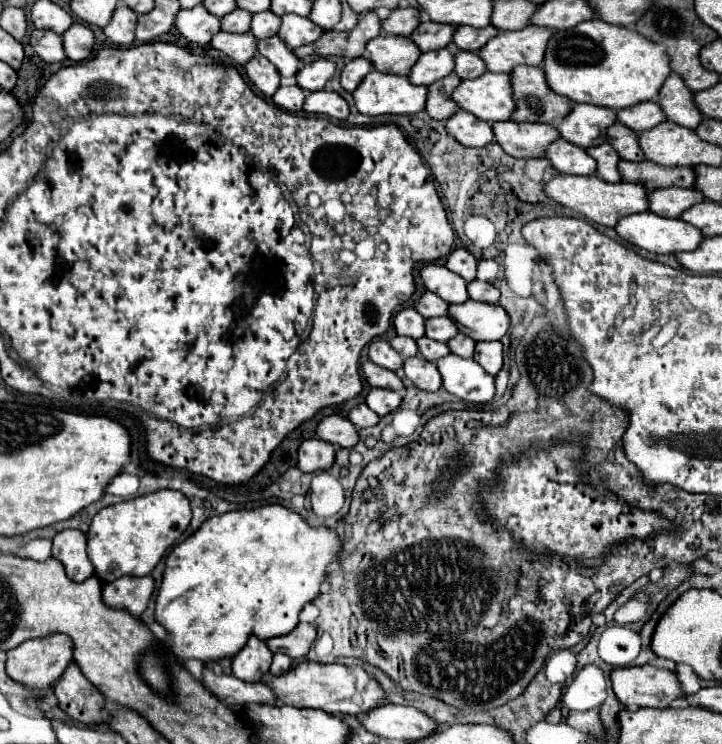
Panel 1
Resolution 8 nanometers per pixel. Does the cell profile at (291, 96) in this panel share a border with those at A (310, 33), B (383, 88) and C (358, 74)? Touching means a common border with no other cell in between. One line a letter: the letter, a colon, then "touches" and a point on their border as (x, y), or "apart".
A: apart
B: apart
C: apart

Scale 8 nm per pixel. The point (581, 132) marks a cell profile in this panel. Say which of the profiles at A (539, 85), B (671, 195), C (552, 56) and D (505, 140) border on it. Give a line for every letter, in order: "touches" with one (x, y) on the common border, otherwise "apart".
A: touches (566, 115)
B: apart
C: touches (595, 105)
D: touches (558, 130)

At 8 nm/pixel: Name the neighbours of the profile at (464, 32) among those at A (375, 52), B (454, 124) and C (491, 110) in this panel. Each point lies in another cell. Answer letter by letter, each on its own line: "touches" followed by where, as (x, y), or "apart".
A: apart
B: apart
C: apart

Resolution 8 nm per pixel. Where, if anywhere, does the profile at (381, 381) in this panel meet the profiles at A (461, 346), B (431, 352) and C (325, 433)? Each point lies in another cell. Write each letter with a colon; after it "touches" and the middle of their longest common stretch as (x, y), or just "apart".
A: apart
B: apart
C: apart

